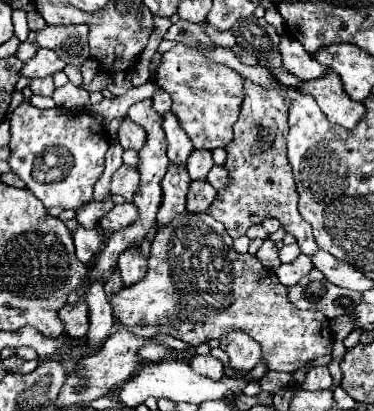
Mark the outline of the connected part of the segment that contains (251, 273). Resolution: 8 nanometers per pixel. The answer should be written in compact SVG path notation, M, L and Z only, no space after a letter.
M185 211L161 227L151 241L149 269L143 281L121 287L109 297L109 303L113 307L115 321L125 329L135 333L137 325L155 327L161 333L171 333L171 337L181 339L191 347L211 339L221 339L223 335L241 329L261 345L269 371L293 373L295 369L307 365L311 359L331 353L333 337L329 331L329 319L317 317L313 311L299 311L293 303L289 303L287 287L279 283L275 271L265 269L255 255L239 255L233 249L233 239L227 235L223 225L219 225L219 221L207 213Z

